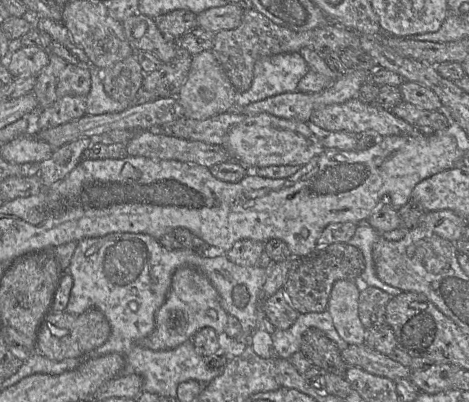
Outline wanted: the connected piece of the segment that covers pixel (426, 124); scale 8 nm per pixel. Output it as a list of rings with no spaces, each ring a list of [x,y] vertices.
[[[404,100],[392,109],[392,113],[426,135],[449,127],[449,120],[441,112],[421,109]]]

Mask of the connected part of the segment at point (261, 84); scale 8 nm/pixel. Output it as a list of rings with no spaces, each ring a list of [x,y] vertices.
[[[299,52],[259,58],[254,65],[251,87],[236,95],[235,110],[286,92],[296,92],[309,66]]]

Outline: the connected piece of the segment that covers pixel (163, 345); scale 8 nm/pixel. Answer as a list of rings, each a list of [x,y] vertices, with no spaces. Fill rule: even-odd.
[[[190,267],[179,268],[172,277],[165,302],[156,312],[153,331],[140,341],[140,345],[154,351],[173,349],[191,340],[197,331],[205,327],[214,329],[224,340],[228,315],[217,290],[205,275]]]

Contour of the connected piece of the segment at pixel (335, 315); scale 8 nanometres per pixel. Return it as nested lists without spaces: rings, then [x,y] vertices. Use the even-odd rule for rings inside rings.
[[[338,280],[333,284],[327,306],[335,329],[349,345],[365,343],[366,329],[358,315],[359,294],[354,281]]]

